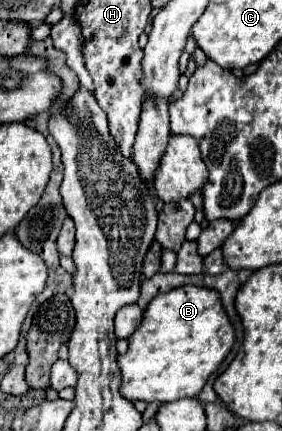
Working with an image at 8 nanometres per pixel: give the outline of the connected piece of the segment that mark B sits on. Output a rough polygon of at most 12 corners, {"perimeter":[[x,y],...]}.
{"perimeter":[[188,284],[148,304],[120,392],[194,398],[236,330],[216,290]]}

